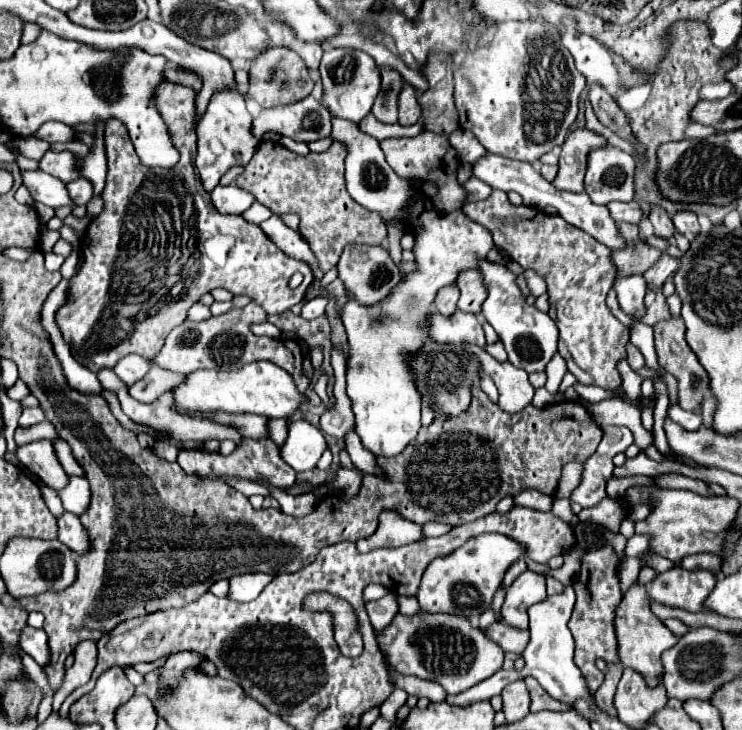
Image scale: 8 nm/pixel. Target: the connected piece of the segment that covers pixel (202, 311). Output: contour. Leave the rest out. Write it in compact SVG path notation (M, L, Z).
M196 302L196 304L190 308L190 314L188 314L188 318L190 318L190 320L194 320L194 322L206 320L206 318L210 318L210 310L208 310L208 306L204 306L204 304Z

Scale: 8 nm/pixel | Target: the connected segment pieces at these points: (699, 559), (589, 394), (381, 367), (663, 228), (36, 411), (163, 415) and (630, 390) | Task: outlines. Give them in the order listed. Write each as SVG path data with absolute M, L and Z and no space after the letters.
M692 554L690 558L682 558L680 566L686 570L694 568L708 568L708 570L718 570L720 558L716 554Z
M576 383L574 388L581 399L590 403L598 403L608 398L618 398L613 392L592 385L586 386Z
M332 116L332 138L336 142L344 142L348 154L346 154L346 188L348 194L366 210L378 212L386 224L390 224L394 218L404 216L404 226L410 234L414 234L414 260L416 260L416 272L406 274L404 280L400 280L394 290L390 290L388 298L374 306L360 306L356 300L350 300L344 306L342 322L346 328L348 344L350 344L350 358L346 368L346 394L352 402L352 412L356 418L356 432L362 438L364 448L368 448L372 454L378 456L396 456L400 454L418 434L420 430L420 412L422 412L422 392L416 386L416 374L410 370L410 362L416 358L420 348L428 344L432 338L422 330L422 322L426 322L426 314L436 312L434 300L440 288L444 286L456 286L456 276L462 270L476 268L478 270L478 258L486 258L486 254L494 248L490 232L468 220L462 210L442 214L432 206L432 200L428 200L424 194L418 196L418 192L410 186L408 180L396 176L396 172L386 162L380 142L372 138L370 134L362 132L356 122L346 122L344 118Z
M654 204L654 206L652 206L652 210L650 210L648 218L650 218L652 226L654 226L654 234L656 234L656 236L670 238L670 236L674 234L674 224L672 224L672 220L670 220L668 212L666 212L664 208L660 208L658 204Z
M24 408L22 414L19 418L18 426L32 426L43 422L45 419L45 415L43 410L38 408Z
M100 370L98 372L98 380L100 384L106 388L106 390L114 390L118 394L118 400L120 400L120 406L124 410L124 414L128 418L132 418L132 422L142 424L150 424L151 427L155 430L164 430L169 434L172 434L176 440L197 440L197 441L206 441L210 439L222 440L232 440L236 445L240 444L242 436L238 433L235 428L229 426L222 426L216 424L208 419L198 418L198 417L188 417L180 414L176 414L174 410L170 410L174 398L170 398L170 392L164 392L158 400L154 402L145 404L130 398L128 390L126 390L126 384L112 372L112 370Z
M622 360L622 362L618 364L618 370L620 370L620 374L622 374L622 390L626 390L630 402L640 404L640 402L644 400L644 398L642 398L642 392L640 392L642 376L638 376L638 374L628 366L626 360Z

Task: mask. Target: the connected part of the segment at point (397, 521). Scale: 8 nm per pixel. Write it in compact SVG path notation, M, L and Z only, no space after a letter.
M388 510L388 512L382 512L378 530L370 538L358 540L356 547L362 553L376 548L398 548L414 542L414 532L422 532L422 526Z

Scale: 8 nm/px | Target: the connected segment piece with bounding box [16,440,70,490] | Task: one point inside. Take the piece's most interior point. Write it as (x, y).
(39, 457)

